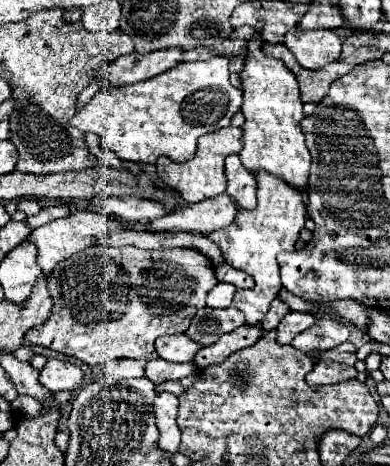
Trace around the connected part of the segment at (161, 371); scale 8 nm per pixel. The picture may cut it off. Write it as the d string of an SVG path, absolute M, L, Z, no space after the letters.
M157 357L157 359L147 361L147 365L145 365L145 375L153 383L163 383L169 379L183 379L193 373L195 373L195 367L191 361L189 363L169 363L169 361Z

